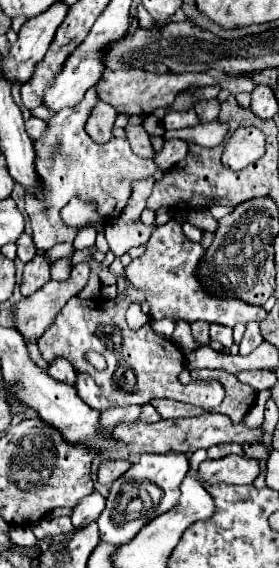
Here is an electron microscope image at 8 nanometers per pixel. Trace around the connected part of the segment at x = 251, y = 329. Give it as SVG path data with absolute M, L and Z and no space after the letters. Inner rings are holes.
M258 322L246 324L246 334L244 334L242 342L240 342L240 354L242 354L242 356L248 356L260 342L262 342L262 336L260 336Z

